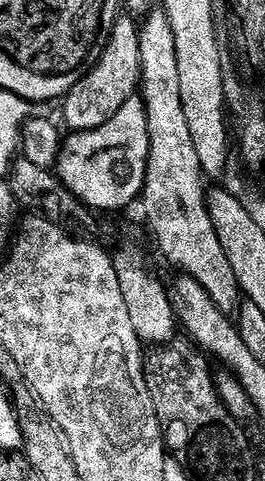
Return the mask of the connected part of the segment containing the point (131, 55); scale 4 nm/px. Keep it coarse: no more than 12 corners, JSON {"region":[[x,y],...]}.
{"region":[[123,16],[62,101],[71,132],[105,126],[140,91],[141,28]]}

